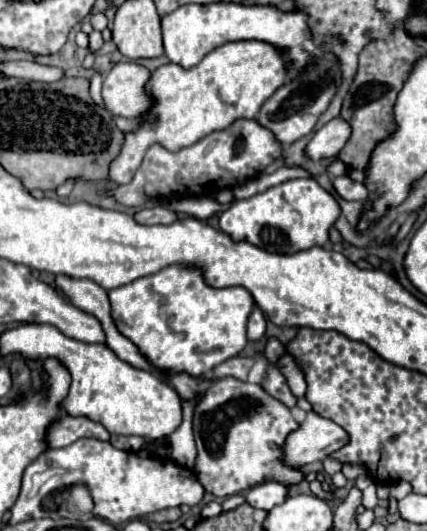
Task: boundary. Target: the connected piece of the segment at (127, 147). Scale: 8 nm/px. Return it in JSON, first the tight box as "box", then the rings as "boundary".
{"box":[110,39,290,185],"boundary":[[[250,39],[224,43],[190,69],[182,69],[174,63],[158,67],[148,83],[148,91],[156,99],[148,113],[148,123],[140,125],[136,133],[126,133],[124,147],[110,167],[110,179],[116,185],[130,183],[152,143],[178,151],[200,141],[212,131],[228,129],[236,119],[254,119],[262,103],[290,79],[290,69],[284,61],[286,55],[288,51]]]}

